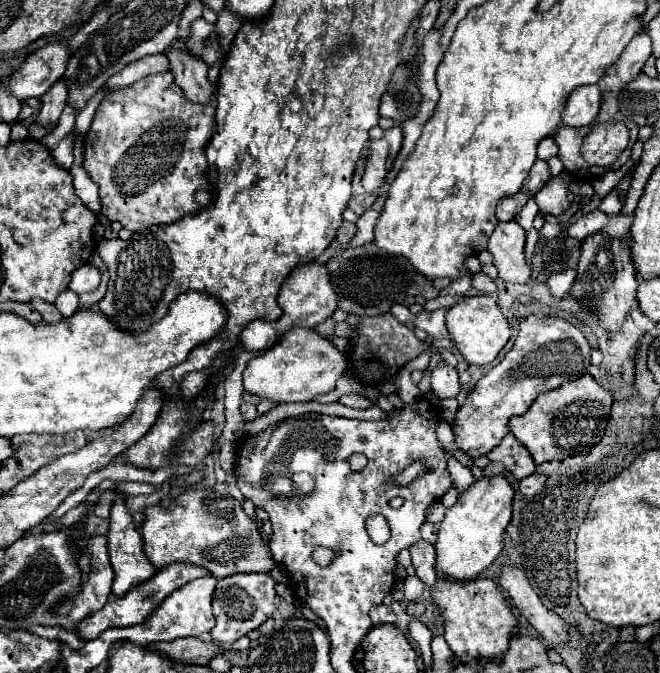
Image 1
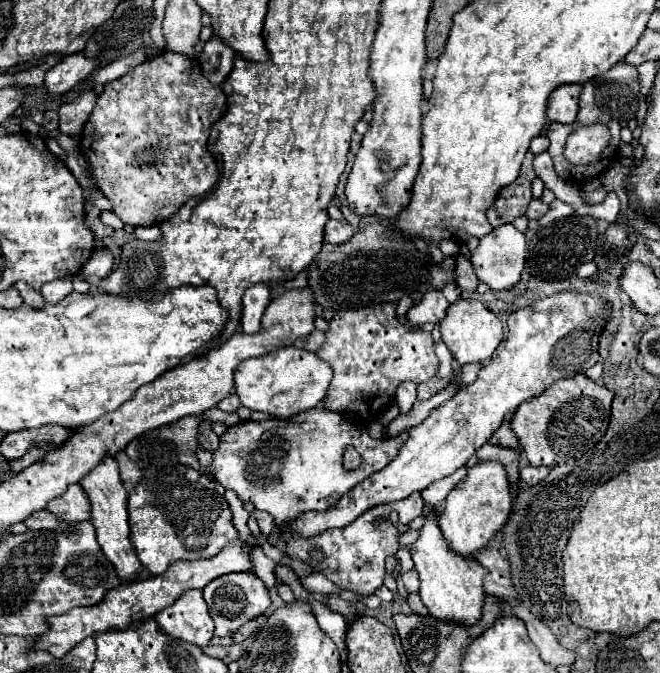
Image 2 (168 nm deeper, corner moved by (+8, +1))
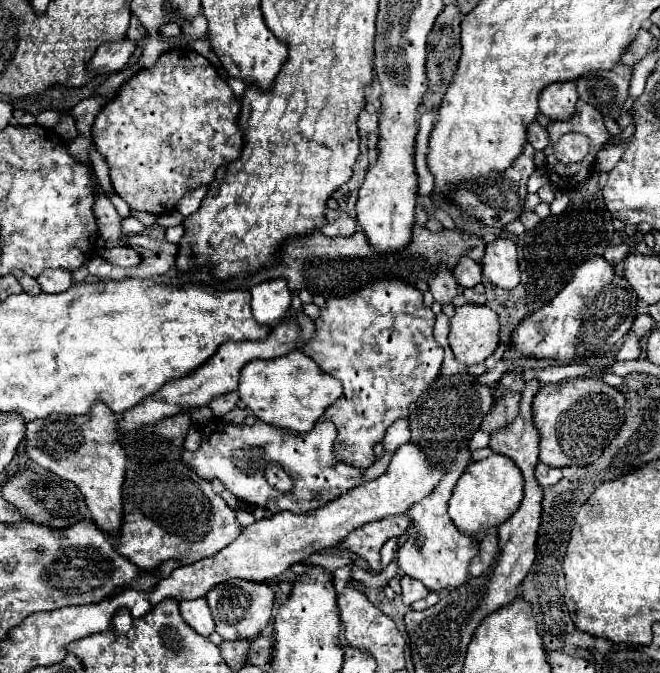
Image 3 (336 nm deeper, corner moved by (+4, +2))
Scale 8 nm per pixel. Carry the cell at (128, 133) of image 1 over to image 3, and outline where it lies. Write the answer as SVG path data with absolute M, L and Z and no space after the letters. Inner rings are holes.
M174 47L166 51L152 69L138 71L122 85L114 101L110 101L92 125L92 141L110 165L114 191L134 211L168 213L190 185L208 185L214 181L218 167L238 159L242 153L242 131L238 129L238 101L232 89L218 77L218 71L192 51L190 47Z

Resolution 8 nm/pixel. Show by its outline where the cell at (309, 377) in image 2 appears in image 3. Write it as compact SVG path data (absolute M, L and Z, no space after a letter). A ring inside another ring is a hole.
M294 349L274 359L254 359L240 371L238 397L252 413L274 427L294 433L308 433L320 421L324 411L342 395L342 385L336 377L322 373L300 349Z

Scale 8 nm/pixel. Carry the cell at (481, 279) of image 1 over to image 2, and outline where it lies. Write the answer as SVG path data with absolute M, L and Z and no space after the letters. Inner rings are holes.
M462 254L456 258L456 284L466 292L476 292L476 288L480 284L480 280L474 272L474 266Z

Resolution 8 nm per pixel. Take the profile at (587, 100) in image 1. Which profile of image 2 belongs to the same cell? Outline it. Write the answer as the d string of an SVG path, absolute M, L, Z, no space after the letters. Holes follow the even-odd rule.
M566 84L554 90L548 102L548 120L560 122L560 124L572 124L578 114L578 98L580 98L582 86L580 84Z

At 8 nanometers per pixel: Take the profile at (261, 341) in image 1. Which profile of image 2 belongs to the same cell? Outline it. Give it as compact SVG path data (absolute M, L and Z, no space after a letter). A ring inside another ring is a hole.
M262 284L250 286L244 292L244 298L242 298L244 310L242 310L242 320L240 320L242 332L254 334L260 330L260 318L262 318L262 312L266 310L268 302L270 302L270 290Z

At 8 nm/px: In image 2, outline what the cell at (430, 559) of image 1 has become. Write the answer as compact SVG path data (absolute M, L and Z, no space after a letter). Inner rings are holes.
M408 570L402 574L402 580L404 580L404 586L408 592L418 592L418 586L420 586L420 580L418 580L418 572L416 570Z

